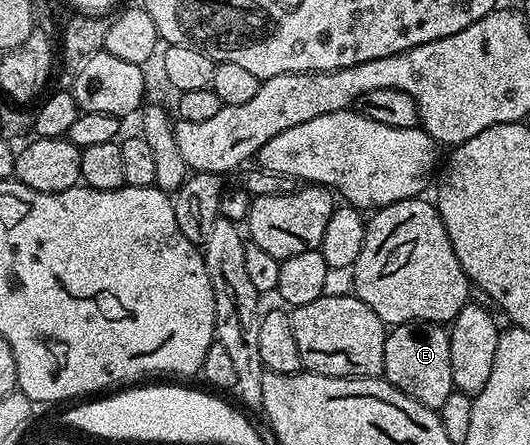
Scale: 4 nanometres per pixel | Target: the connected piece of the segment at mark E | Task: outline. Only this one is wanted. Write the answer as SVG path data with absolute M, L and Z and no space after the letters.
M429 322L393 325L384 342L382 376L404 394L416 398L416 402L440 410L456 390L452 378L449 331L441 324Z

